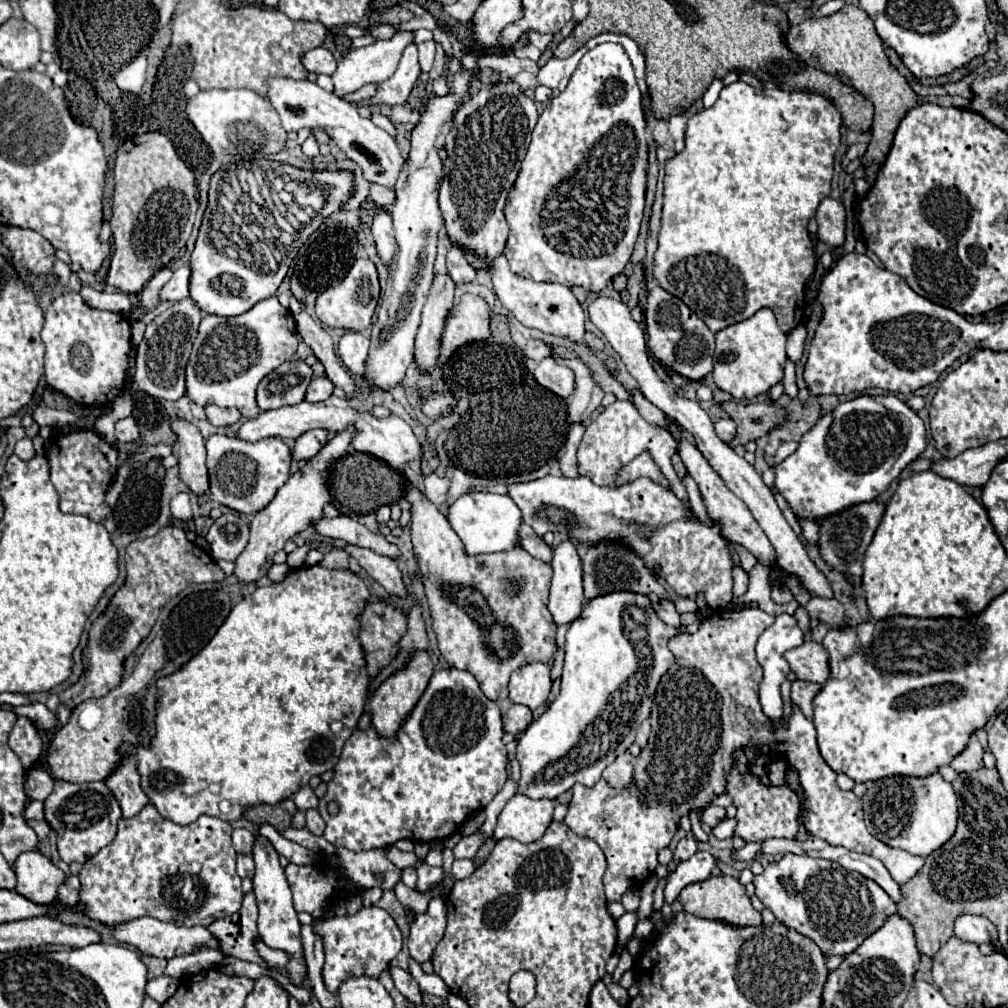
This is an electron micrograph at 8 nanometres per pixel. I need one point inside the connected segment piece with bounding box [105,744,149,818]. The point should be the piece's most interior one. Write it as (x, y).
(124, 781)

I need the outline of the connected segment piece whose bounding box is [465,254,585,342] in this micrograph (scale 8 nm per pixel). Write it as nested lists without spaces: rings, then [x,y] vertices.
[[[465,254],[465,258],[469,260],[469,264],[473,268],[485,268],[493,274],[493,288],[495,294],[499,298],[499,302],[525,326],[529,328],[537,328],[545,334],[555,334],[555,336],[567,336],[573,342],[583,342],[583,334],[585,334],[585,312],[579,306],[579,302],[575,300],[575,296],[571,294],[571,290],[567,286],[561,284],[537,284],[529,278],[517,276],[515,272],[511,272],[507,258],[499,256],[491,266],[483,266],[483,262],[471,254]]]

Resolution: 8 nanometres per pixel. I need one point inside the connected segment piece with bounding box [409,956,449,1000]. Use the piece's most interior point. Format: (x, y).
(430, 984)

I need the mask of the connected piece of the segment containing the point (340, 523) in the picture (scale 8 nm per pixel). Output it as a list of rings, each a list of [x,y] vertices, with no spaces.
[[[339,516],[333,520],[321,518],[319,522],[315,522],[315,528],[321,536],[333,538],[333,540],[343,540],[347,544],[357,544],[361,548],[369,548],[369,550],[383,554],[383,556],[389,556],[393,560],[397,560],[401,554],[399,548],[395,544],[387,542],[383,534],[367,530],[363,524],[351,520],[349,516]]]

